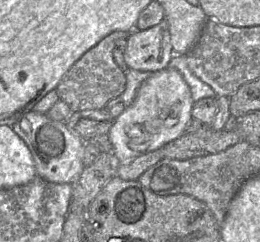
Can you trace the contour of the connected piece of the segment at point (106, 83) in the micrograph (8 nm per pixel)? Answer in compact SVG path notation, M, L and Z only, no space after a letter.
M114 31L89 49L64 74L56 87L59 99L66 102L72 112L103 109L107 103L122 95L126 88L125 71L115 62L113 49L118 39L127 39L126 31Z

